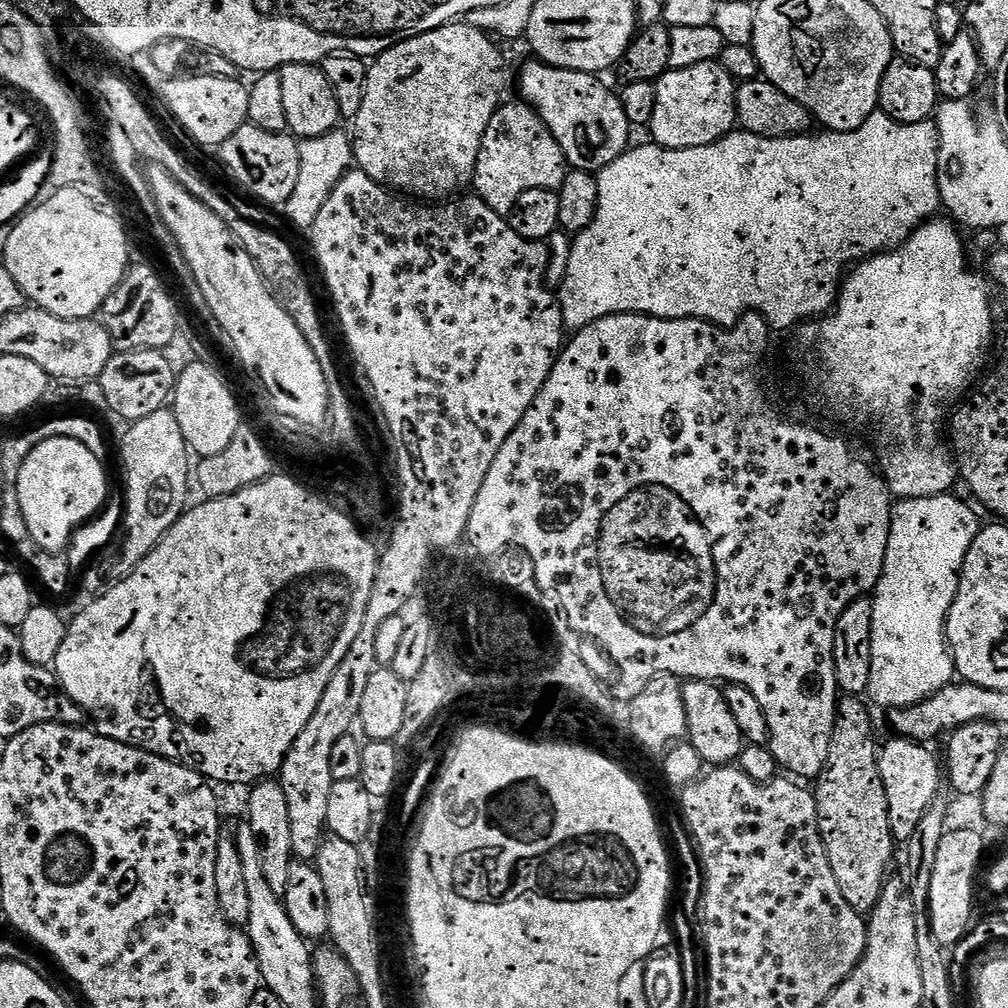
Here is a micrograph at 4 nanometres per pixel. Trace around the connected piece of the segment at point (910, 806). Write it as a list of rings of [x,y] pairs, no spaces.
[[[893,738],[879,745],[876,761],[882,786],[886,790],[886,806],[890,818],[890,830],[897,841],[908,842],[918,830],[918,824],[931,805],[937,801],[940,784],[942,788],[942,764],[923,743]]]

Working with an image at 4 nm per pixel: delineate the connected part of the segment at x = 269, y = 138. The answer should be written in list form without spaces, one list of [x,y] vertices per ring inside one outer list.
[[[250,122],[243,124],[218,149],[224,168],[249,192],[264,204],[287,205],[294,186],[298,186],[300,145],[297,137],[283,132],[262,130]]]

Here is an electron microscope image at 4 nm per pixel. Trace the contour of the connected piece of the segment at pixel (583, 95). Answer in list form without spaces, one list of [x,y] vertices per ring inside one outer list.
[[[535,58],[529,59],[530,62],[525,66],[520,72],[520,96],[519,99],[523,103],[528,104],[534,109],[537,114],[542,118],[542,122],[550,130],[550,134],[558,142],[558,146],[562,150],[565,161],[575,171],[578,172],[591,172],[593,174],[598,174],[606,166],[610,166],[610,162],[614,162],[619,158],[622,153],[627,152],[630,147],[630,141],[628,141],[628,131],[630,131],[630,125],[628,119],[626,118],[626,110],[622,110],[622,102],[620,101],[619,95],[615,91],[611,92],[606,85],[603,84],[603,79],[597,78],[591,72],[575,72],[574,70],[566,70],[565,68],[551,68],[550,65],[545,64]]]

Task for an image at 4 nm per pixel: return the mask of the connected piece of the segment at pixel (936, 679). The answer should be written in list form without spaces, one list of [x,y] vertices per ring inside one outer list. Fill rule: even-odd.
[[[945,494],[900,500],[893,507],[884,569],[871,597],[870,682],[866,693],[867,699],[883,710],[921,704],[947,684],[953,683],[954,665],[952,653],[948,651],[946,631],[948,611],[956,597],[966,554],[982,527],[982,521],[976,517],[977,509],[969,504],[963,504],[956,494]]]

